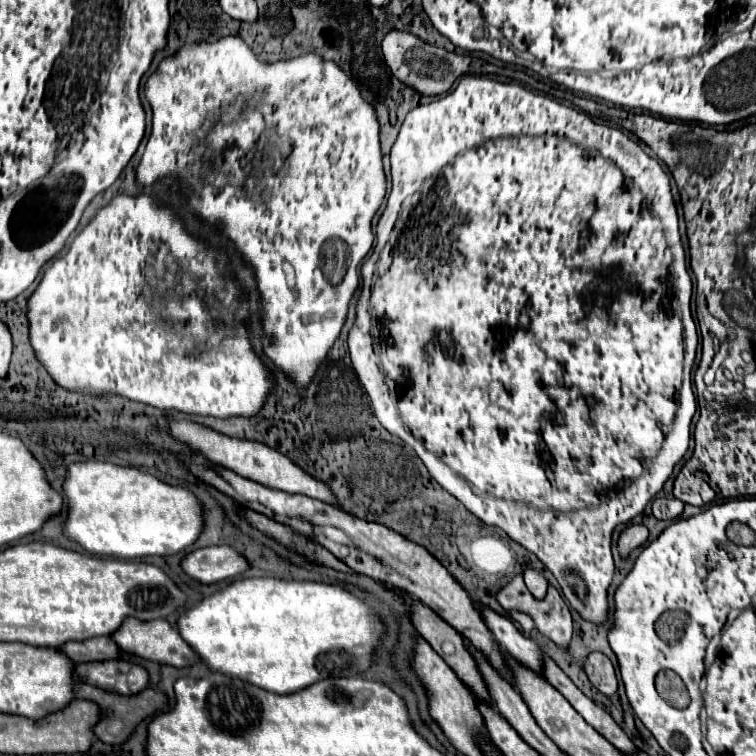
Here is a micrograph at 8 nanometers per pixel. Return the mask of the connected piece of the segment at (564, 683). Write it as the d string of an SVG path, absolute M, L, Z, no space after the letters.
M549 658L547 660L547 682L551 682L565 698L567 702L585 718L585 722L589 726L593 726L607 742L615 744L615 748L619 748L621 752L635 752L637 748L633 746L633 742L629 740L629 736L615 724L615 720L601 710L599 706L593 704L593 700L589 700L565 674L563 670Z

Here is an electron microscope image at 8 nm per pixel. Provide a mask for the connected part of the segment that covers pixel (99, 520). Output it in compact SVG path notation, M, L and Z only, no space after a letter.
M97 460L69 464L63 494L67 498L63 534L93 556L133 560L177 554L189 548L203 528L201 506L187 488L169 486L131 466Z

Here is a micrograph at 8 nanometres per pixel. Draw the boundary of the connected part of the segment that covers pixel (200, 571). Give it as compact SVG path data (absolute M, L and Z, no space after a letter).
M209 546L189 552L181 560L181 570L201 584L223 582L247 570L247 560L229 546Z

